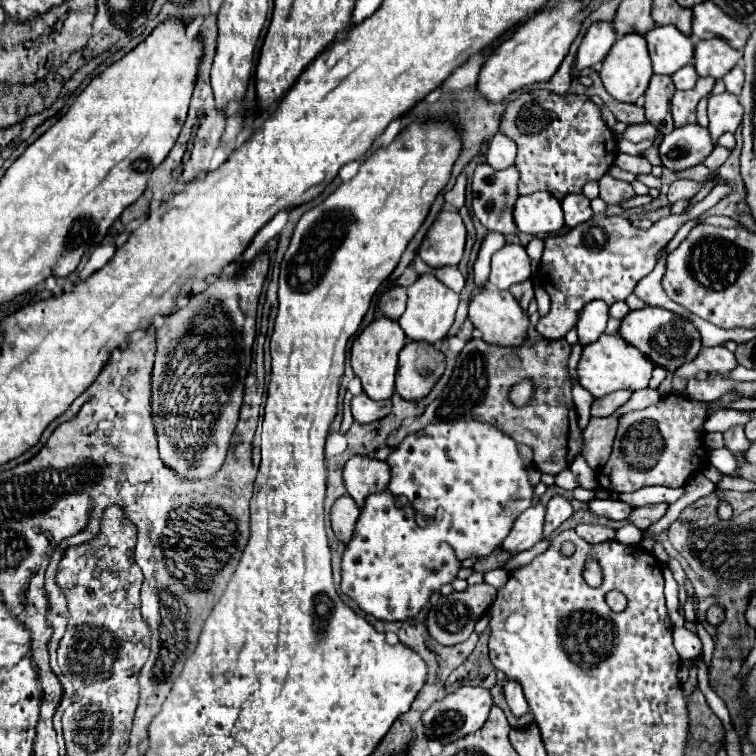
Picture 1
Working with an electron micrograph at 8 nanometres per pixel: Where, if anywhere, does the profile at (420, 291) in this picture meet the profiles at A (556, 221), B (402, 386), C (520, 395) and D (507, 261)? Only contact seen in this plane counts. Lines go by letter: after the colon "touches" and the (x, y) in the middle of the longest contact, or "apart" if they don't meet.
A: apart
B: touches (422, 342)
C: apart
D: apart

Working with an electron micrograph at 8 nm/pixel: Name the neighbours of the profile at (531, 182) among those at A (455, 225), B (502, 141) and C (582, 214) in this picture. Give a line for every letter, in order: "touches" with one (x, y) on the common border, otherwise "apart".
A: apart
B: touches (513, 141)
C: touches (571, 193)

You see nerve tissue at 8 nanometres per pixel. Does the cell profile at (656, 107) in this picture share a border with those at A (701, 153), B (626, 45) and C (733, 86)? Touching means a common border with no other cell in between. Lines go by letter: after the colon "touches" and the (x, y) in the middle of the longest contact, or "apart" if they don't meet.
A: touches (668, 133)
B: touches (648, 84)
C: apart

